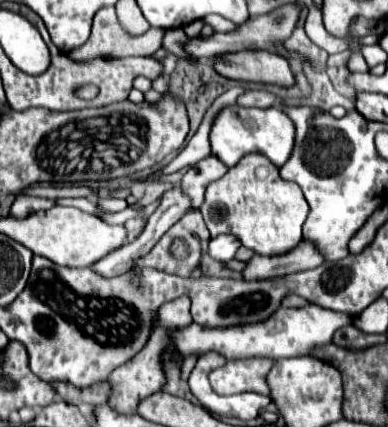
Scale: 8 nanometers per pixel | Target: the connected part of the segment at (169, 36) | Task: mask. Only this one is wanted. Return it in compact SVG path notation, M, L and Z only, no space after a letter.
M169 29L169 31L165 31L165 37L163 37L165 49L171 51L171 53L175 53L175 55L179 55L179 57L183 57L183 59L187 59L187 61L191 61L191 63L195 63L197 59L195 59L195 57L189 57L189 55L181 49L181 45L185 45L185 41L189 41L189 37L185 35L183 29Z

